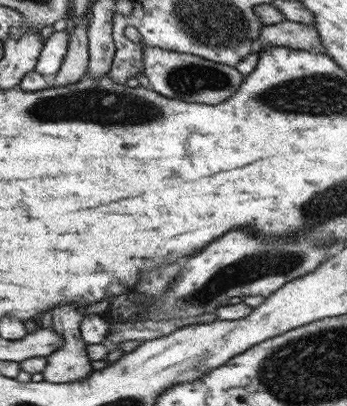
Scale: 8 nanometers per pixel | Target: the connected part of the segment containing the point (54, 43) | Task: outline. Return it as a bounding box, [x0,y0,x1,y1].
[35,29,69,75]

